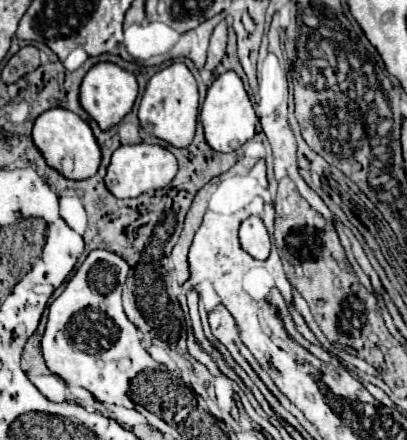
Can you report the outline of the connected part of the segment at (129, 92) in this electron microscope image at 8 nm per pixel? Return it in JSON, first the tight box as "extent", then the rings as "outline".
{"extent":[80,63,138,131],"outline":[[[114,63],[94,65],[86,73],[86,77],[82,79],[82,85],[80,85],[80,105],[98,123],[98,127],[102,131],[112,129],[114,125],[118,125],[124,119],[124,115],[130,113],[130,109],[134,107],[136,95],[138,95],[136,77],[132,73],[128,73],[128,71],[124,71],[122,67],[114,65]]]}

